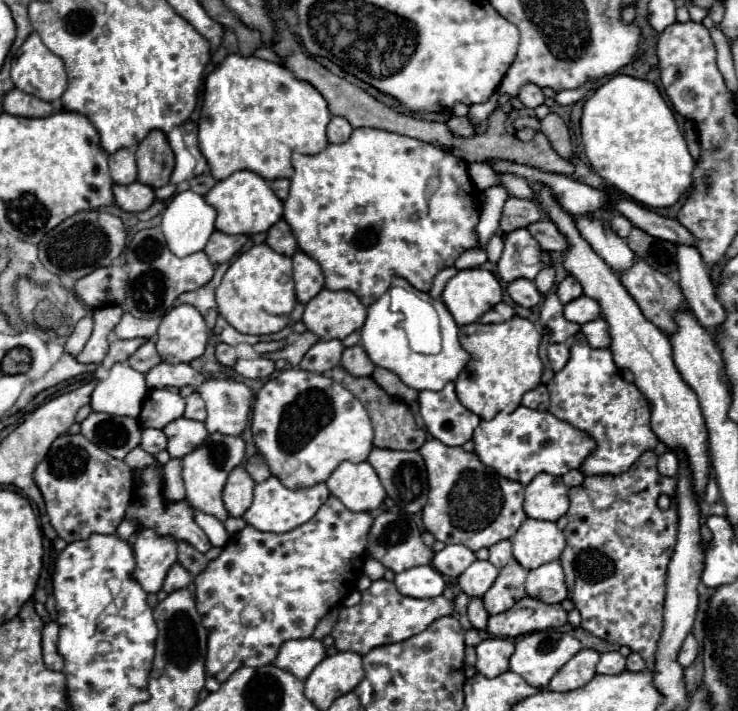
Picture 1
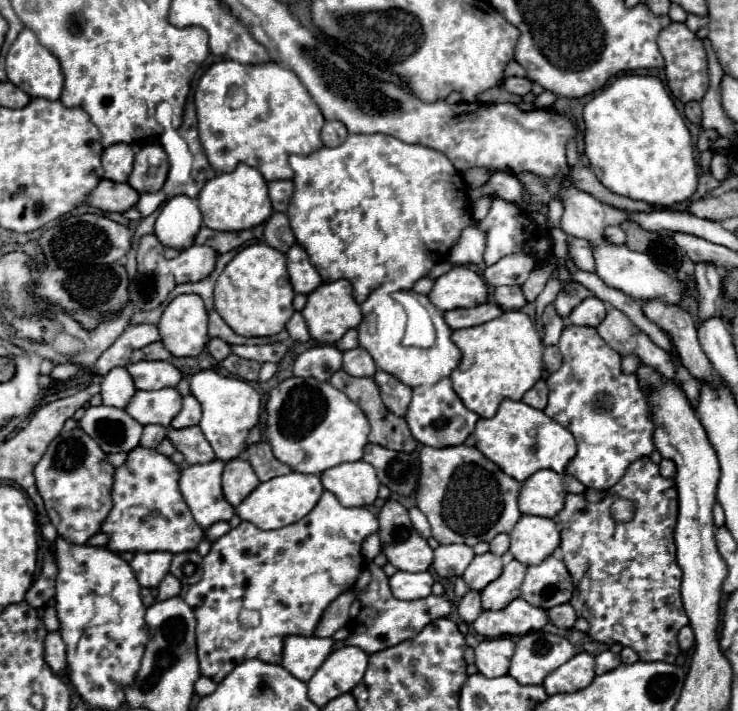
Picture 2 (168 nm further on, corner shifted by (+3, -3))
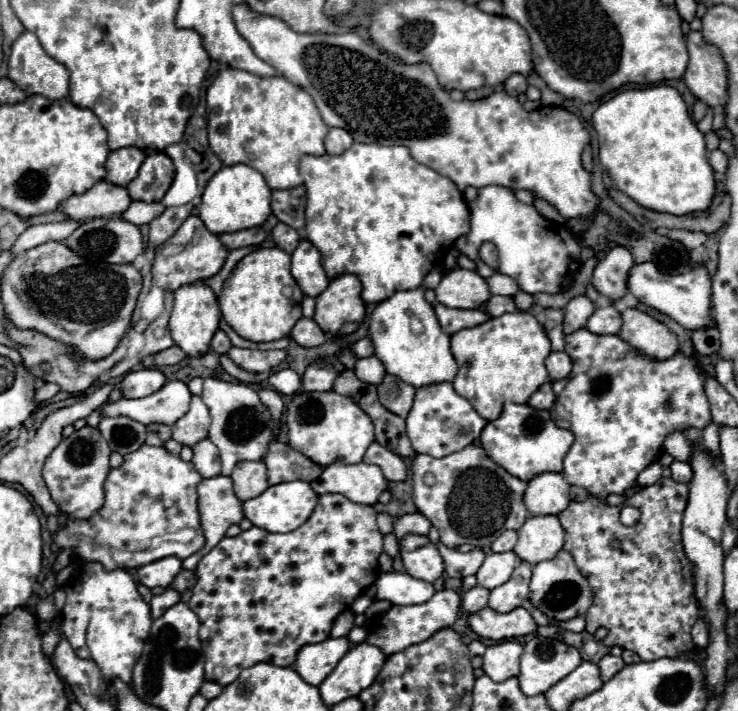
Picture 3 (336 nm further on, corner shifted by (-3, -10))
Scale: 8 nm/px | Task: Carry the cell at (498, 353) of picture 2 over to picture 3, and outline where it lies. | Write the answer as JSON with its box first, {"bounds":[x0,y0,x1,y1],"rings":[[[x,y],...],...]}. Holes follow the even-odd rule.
{"bounds":[452,312,550,420],"rings":[[[512,312],[452,334],[452,354],[460,366],[454,390],[464,396],[484,420],[496,420],[506,402],[526,404],[530,396],[548,382],[544,366],[550,354],[550,340],[530,312]]]}

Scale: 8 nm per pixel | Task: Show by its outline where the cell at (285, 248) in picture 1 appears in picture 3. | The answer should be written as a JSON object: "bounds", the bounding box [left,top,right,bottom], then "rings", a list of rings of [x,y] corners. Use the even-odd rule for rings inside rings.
{"bounds":[272,222,300,254],"rings":[[[278,222],[274,226],[274,230],[272,230],[272,238],[274,238],[278,248],[282,248],[288,254],[292,254],[296,250],[296,244],[300,242],[300,232],[290,228],[290,226],[286,226],[286,224],[282,224],[282,222]]]}

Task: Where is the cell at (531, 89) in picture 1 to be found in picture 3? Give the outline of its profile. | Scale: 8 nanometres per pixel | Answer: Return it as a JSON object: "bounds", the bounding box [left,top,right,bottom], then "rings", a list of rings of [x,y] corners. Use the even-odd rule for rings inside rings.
{"bounds":[504,74,528,96],"rings":[[[512,74],[506,82],[504,82],[504,90],[510,94],[510,96],[520,96],[524,94],[528,88],[528,82],[522,74]]]}

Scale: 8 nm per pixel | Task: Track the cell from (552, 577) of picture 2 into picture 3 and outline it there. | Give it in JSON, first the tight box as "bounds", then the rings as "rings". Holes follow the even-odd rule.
{"bounds":[528,550,592,620],"rings":[[[562,550],[556,558],[534,566],[528,598],[534,608],[538,608],[540,612],[544,612],[548,618],[554,618],[554,620],[570,620],[574,616],[582,616],[592,604],[590,586],[586,578],[580,574],[580,570],[576,568],[570,552],[566,550]]]}

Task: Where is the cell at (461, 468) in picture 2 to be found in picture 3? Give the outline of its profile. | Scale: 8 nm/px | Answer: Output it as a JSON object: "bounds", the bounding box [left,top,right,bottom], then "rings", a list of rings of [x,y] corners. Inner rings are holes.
{"bounds":[412,444,530,548],"rings":[[[474,444],[444,458],[416,454],[412,484],[416,508],[432,522],[442,544],[448,548],[458,548],[462,544],[488,548],[496,536],[506,530],[518,530],[530,516],[524,506],[526,482],[508,474],[486,456],[484,448]]]}

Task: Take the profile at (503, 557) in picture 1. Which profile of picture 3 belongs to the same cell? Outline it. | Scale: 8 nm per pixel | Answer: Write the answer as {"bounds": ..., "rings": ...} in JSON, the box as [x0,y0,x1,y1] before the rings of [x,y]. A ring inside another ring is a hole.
{"bounds":[490,530,518,552],"rings":[[[508,530],[508,532],[502,532],[490,548],[492,552],[510,552],[516,546],[516,540],[518,540],[518,534]]]}

